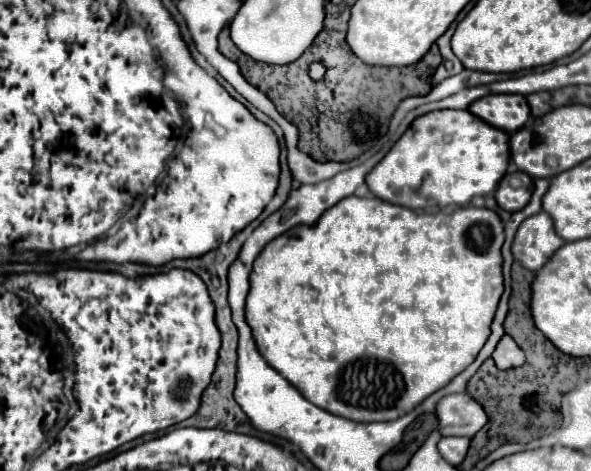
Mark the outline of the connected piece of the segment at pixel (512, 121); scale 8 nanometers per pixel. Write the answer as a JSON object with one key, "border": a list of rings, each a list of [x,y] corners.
{"border":[[[486,95],[470,105],[470,111],[482,121],[504,129],[508,133],[518,131],[530,119],[530,105],[524,95]]]}

